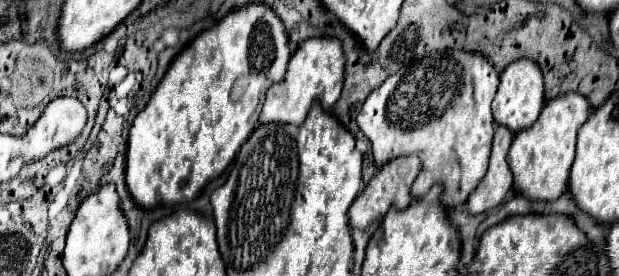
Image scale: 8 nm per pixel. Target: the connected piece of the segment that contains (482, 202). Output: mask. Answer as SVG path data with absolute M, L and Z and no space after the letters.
M498 127L494 133L492 143L492 155L490 155L490 167L482 181L478 183L476 191L468 197L468 209L472 215L490 211L502 203L508 189L512 187L512 171L508 165L508 149L512 143L512 131L508 127Z

